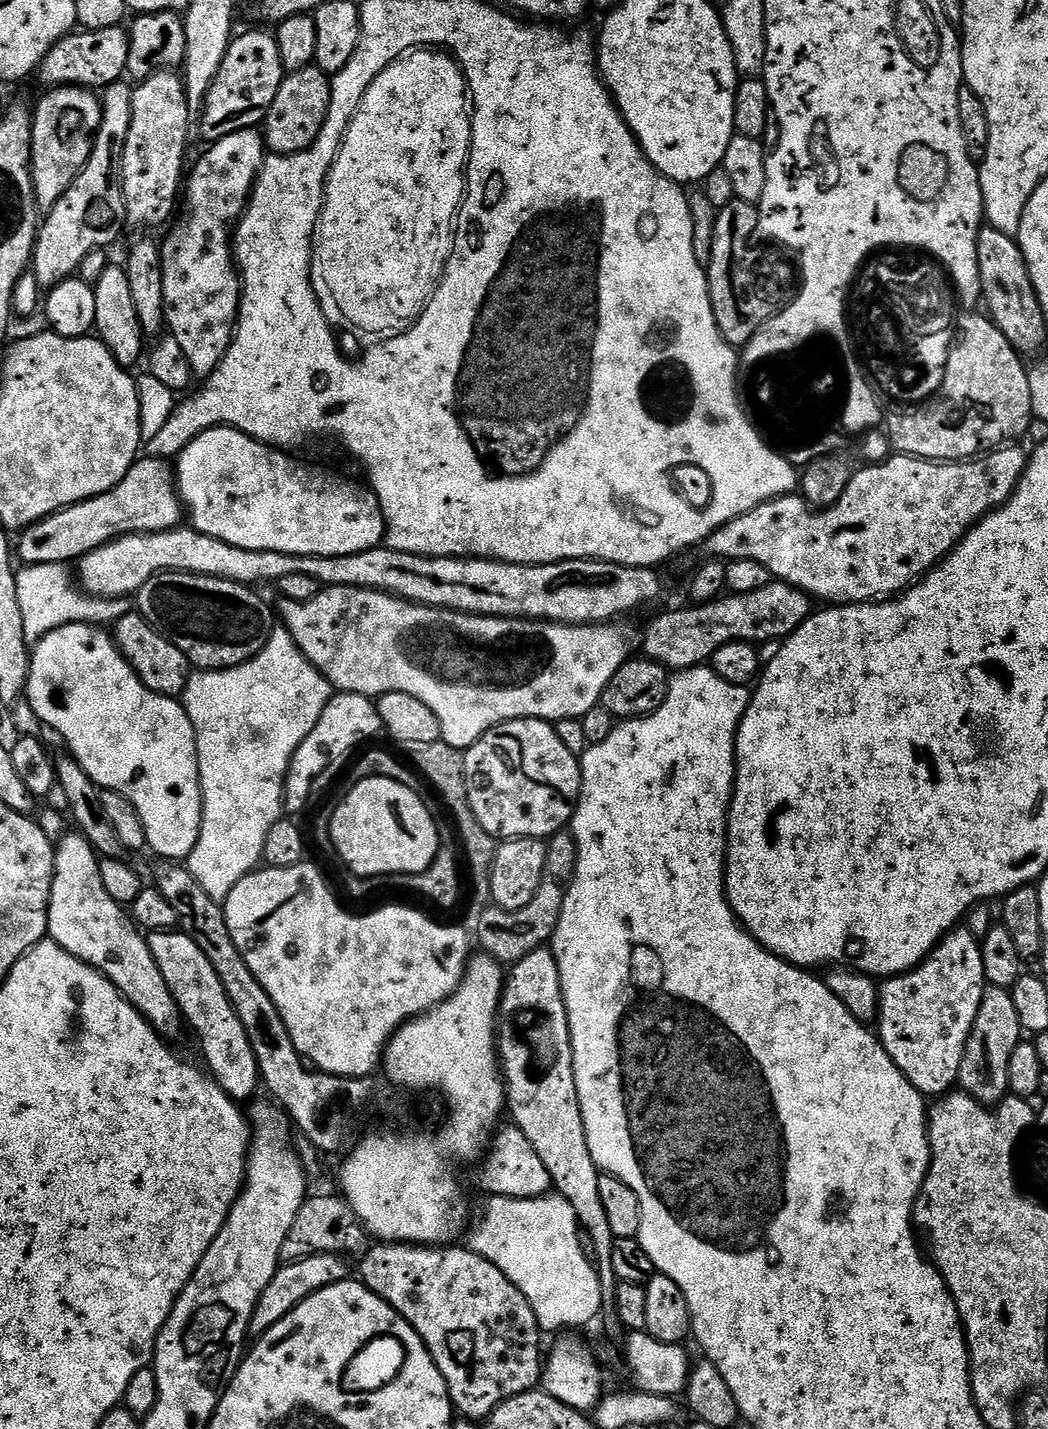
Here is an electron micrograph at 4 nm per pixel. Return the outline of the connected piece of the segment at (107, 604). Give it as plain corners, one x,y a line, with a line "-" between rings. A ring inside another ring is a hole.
29,564
17,571
18,607
22,610
22,630
30,646
67,624
89,623
88,612
116,614
121,611
119,599
88,595
78,587
73,573
71,576
68,570
62,564

